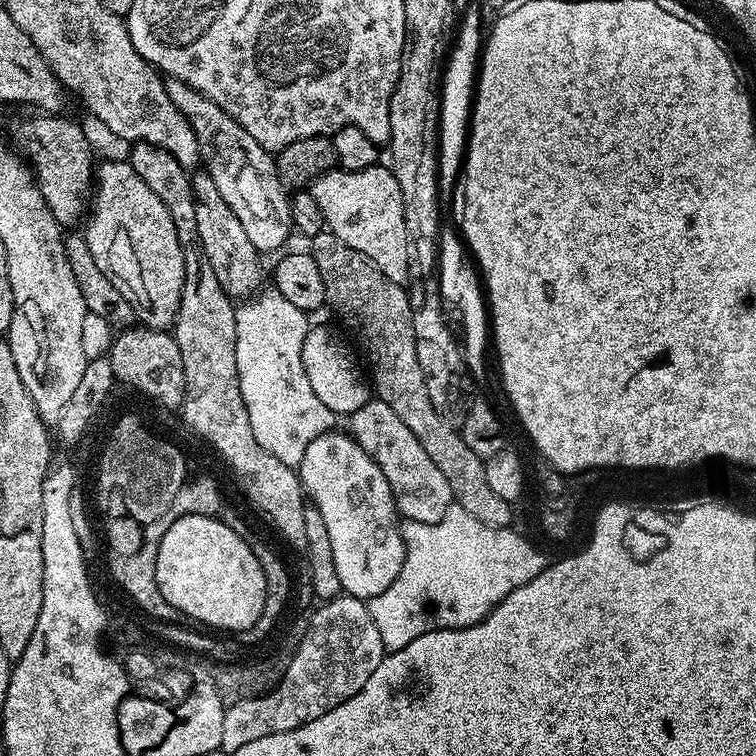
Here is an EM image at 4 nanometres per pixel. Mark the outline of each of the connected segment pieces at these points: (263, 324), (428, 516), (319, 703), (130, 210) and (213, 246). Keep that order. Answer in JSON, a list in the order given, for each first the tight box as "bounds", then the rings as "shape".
[{"bounds":[236,291,338,469],"shape":[[[278,291],[263,292],[245,299],[241,303],[244,305],[236,308],[238,382],[262,450],[270,450],[278,462],[299,469],[306,446],[323,432],[333,431],[338,417],[322,406],[302,366],[302,342],[310,327],[309,313],[286,302]]]},{"bounds":[346,398,454,522],"shape":[[[370,398],[358,410],[354,410],[346,420],[347,431],[378,462],[378,470],[386,474],[386,482],[390,482],[392,497],[396,503],[397,513],[404,520],[414,522],[438,522],[446,510],[453,507],[454,501],[450,482],[442,475],[442,470],[434,466],[434,461],[426,450],[422,450],[422,442],[414,438],[414,433],[402,423],[402,418],[386,406],[386,402]]]},{"bounds":[221,594,386,754],"shape":[[[341,594],[323,601],[319,607],[309,618],[308,629],[303,630],[292,661],[276,687],[263,695],[225,707],[221,753],[231,754],[246,746],[246,742],[270,738],[270,734],[282,734],[286,730],[298,730],[298,726],[322,718],[326,710],[334,710],[334,706],[342,706],[346,698],[358,694],[358,690],[366,686],[370,674],[378,670],[386,649],[378,626],[374,626],[374,618],[370,618],[367,603]]]},{"bounds":[82,159,184,330],"shape":[[[127,159],[108,160],[94,172],[94,191],[90,196],[90,215],[87,217],[88,229],[82,232],[84,241],[94,254],[94,262],[122,290],[126,302],[136,312],[136,320],[145,328],[168,330],[175,325],[176,315],[182,298],[184,281],[184,248],[178,242],[178,230],[174,230],[174,218],[166,206],[158,199],[158,194],[138,178],[138,170]]]},{"bounds":[191,170,261,298],"shape":[[[204,170],[191,173],[192,193],[194,194],[194,219],[198,221],[198,238],[200,251],[210,262],[218,282],[222,282],[222,290],[233,298],[248,298],[261,287],[260,284],[260,259],[254,243],[246,236],[245,228],[238,222],[237,215],[227,206],[222,198],[214,179]]]}]

